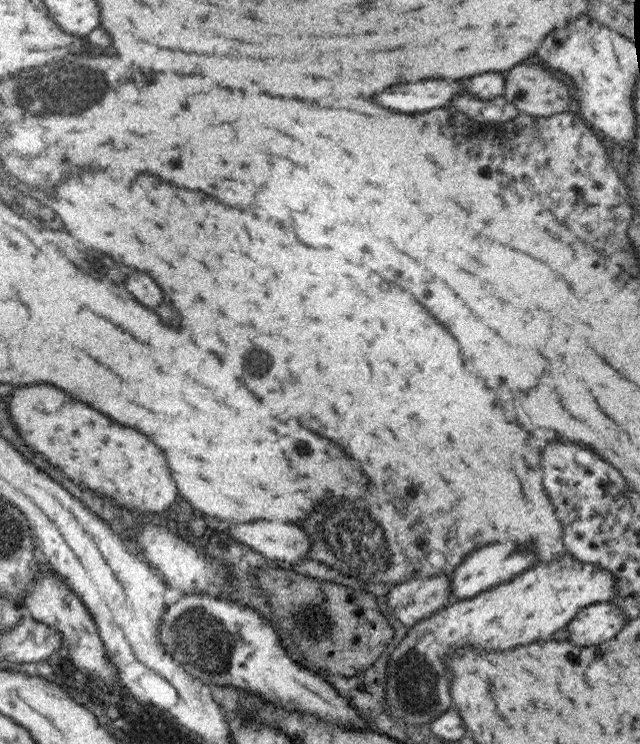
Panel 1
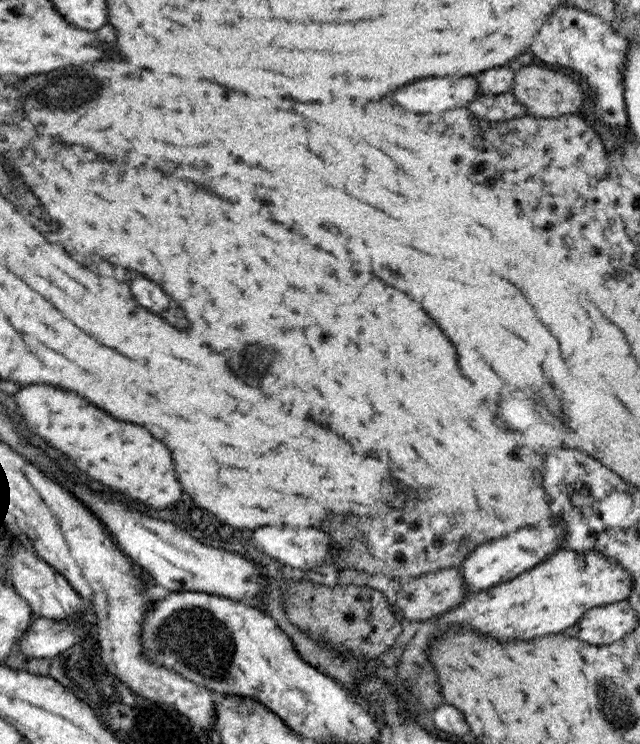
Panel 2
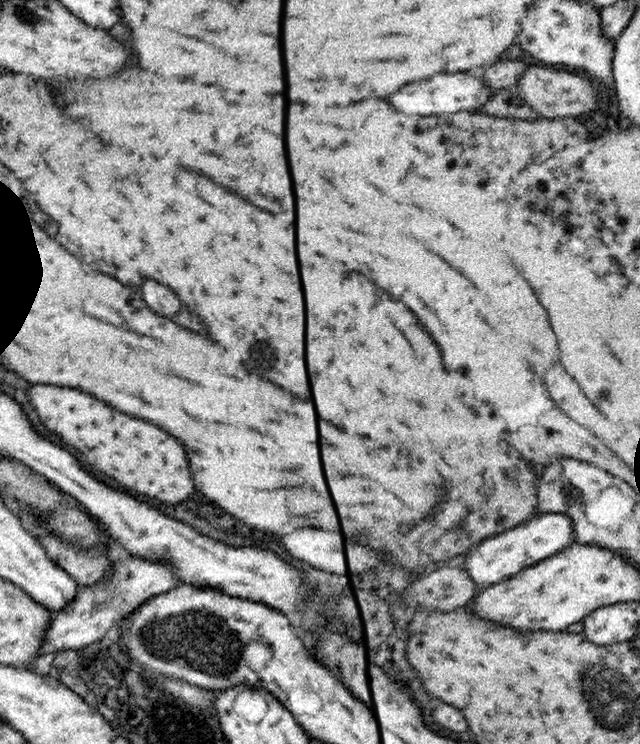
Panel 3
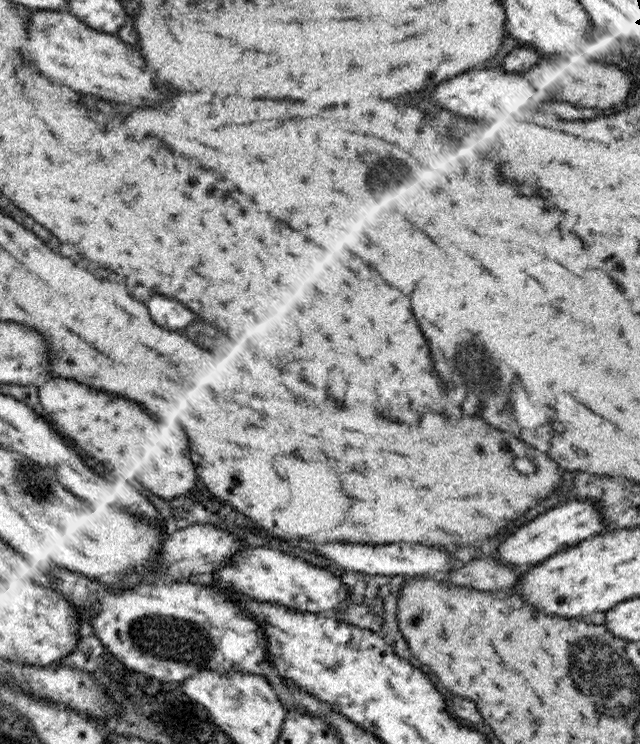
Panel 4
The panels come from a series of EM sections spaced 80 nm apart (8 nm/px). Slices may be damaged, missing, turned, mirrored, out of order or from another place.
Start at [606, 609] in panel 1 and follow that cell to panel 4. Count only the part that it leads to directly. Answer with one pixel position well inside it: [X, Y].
[638, 619]

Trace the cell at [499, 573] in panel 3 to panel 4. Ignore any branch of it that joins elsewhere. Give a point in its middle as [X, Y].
[561, 527]

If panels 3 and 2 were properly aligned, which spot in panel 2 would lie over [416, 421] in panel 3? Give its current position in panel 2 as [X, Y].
[423, 420]

